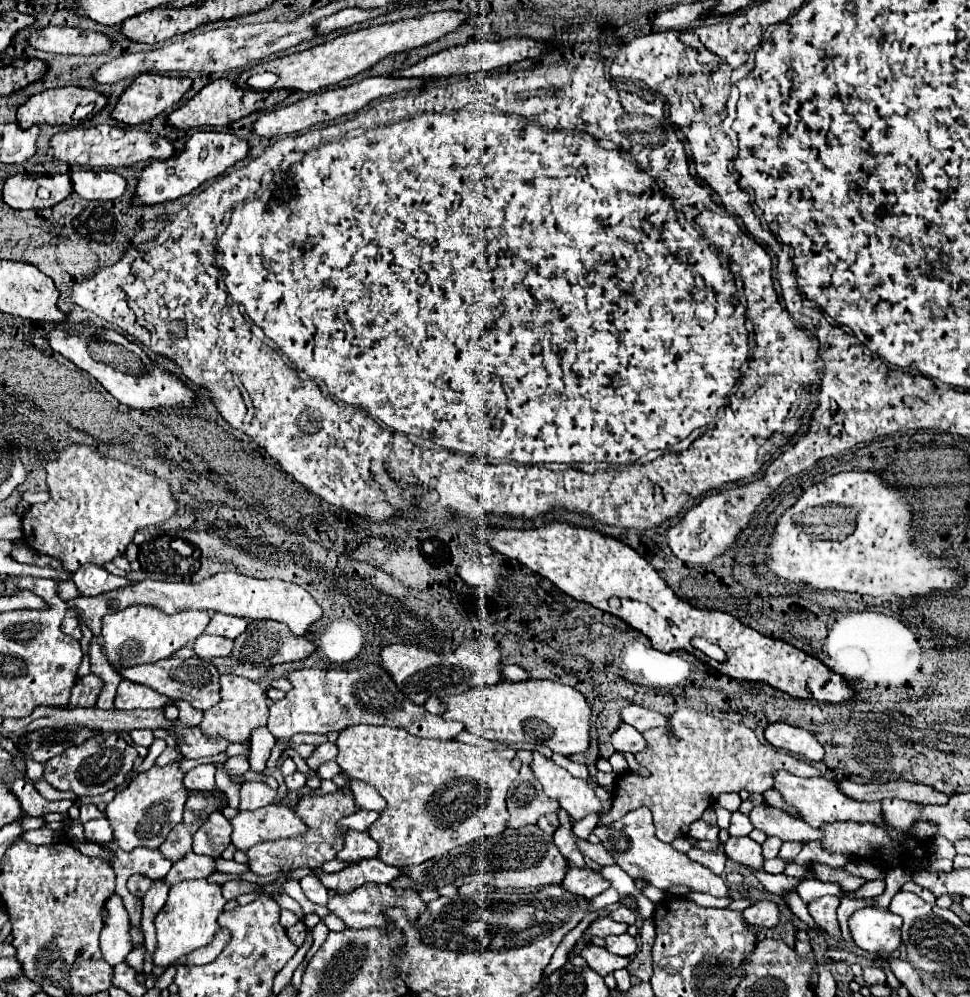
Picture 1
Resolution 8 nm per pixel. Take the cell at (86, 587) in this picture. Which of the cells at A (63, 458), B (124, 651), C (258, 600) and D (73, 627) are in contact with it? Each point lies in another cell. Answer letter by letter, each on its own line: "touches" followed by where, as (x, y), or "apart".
A: touches (88, 563)
B: apart
C: touches (106, 592)
D: apart

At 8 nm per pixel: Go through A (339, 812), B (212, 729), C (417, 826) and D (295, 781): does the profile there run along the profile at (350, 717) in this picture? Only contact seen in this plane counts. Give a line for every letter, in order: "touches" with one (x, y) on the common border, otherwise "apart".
A: apart
B: touches (267, 713)
C: touches (400, 728)
D: apart

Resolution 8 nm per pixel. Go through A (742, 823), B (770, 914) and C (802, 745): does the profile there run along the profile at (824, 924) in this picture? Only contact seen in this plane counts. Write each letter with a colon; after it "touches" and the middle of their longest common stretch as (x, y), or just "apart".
A: apart
B: apart
C: apart

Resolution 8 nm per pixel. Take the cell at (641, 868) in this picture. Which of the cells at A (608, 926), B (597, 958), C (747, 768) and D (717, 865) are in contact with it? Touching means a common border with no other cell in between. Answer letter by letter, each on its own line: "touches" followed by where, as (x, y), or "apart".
A: apart
B: apart
C: touches (651, 817)
D: touches (703, 865)

